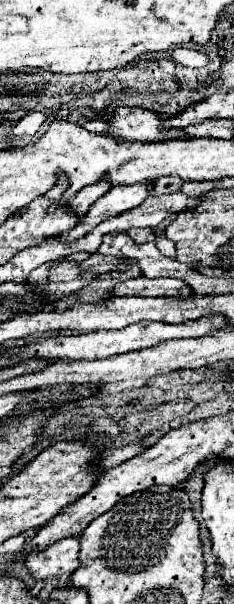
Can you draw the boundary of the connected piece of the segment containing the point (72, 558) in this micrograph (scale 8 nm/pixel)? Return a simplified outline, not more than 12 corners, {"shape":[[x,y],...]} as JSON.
{"shape":[[79,538],[27,554],[35,580],[65,586],[79,568]]}

